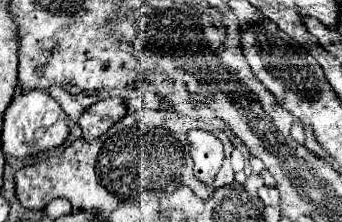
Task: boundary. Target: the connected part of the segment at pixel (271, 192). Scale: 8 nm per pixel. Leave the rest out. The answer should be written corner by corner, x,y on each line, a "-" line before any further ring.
261,187
259,189
259,199
265,203
265,205
279,205
280,195
279,191
275,187

